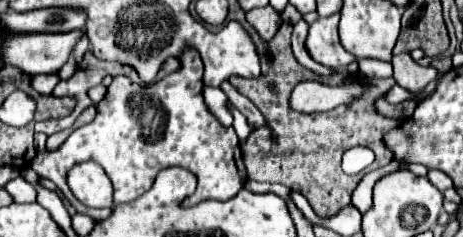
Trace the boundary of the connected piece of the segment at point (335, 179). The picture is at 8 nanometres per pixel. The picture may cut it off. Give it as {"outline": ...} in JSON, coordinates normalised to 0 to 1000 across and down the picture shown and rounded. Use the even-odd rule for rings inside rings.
{"outline":[[[611,97],[598,122],[598,148],[581,181],[568,181],[555,148],[546,148],[577,283],[568,283],[568,308],[555,333],[521,333],[521,325],[499,325],[495,350],[538,409],[555,460],[572,485],[577,527],[542,553],[533,595],[521,612],[525,629],[525,679],[533,705],[533,738],[546,764],[577,764],[577,772],[607,772],[629,789],[633,806],[646,806],[650,823],[663,831],[667,865],[689,916],[711,916],[724,907],[741,865],[758,857],[758,814],[767,781],[775,772],[797,722],[836,696],[849,654],[844,637],[827,612],[827,561],[857,536],[866,511],[857,502],[832,502],[810,477],[806,426],[814,409],[827,409],[840,367],[853,350],[849,333],[806,333],[788,350],[788,401],[780,418],[767,418],[758,443],[737,443],[724,451],[719,468],[706,477],[633,477],[624,460],[624,401],[633,367],[646,342],[689,342],[702,359],[737,359],[754,350],[758,316],[749,300],[728,300],[715,325],[693,325],[680,316],[676,300],[650,283],[633,224],[629,224],[629,131],[633,114],[624,97]],[[767,612],[788,612],[810,646],[810,679],[786,713],[786,734],[758,747],[745,738],[737,713],[737,662],[749,629]]]}

